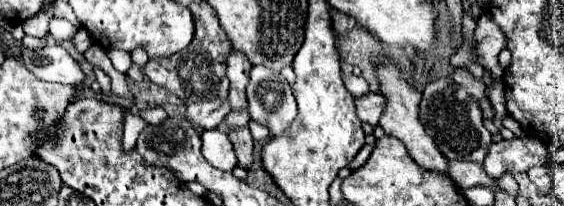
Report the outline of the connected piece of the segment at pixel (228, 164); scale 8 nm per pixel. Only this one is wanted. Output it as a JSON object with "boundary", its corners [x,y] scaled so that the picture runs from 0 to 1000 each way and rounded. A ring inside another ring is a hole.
{"boundary":[[[387,626],[362,636],[355,733],[362,772],[390,830],[411,830],[422,801],[411,694],[404,684],[404,655],[397,636],[387,636]]]}

